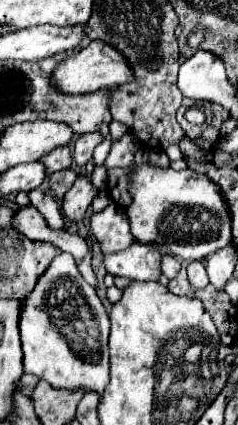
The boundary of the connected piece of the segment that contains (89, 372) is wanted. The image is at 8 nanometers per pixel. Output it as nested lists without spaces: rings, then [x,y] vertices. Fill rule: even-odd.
[[[61,253],[59,257],[55,257],[51,267],[43,273],[39,283],[35,285],[35,291],[27,295],[19,329],[21,329],[21,343],[23,343],[25,373],[37,375],[39,379],[47,381],[55,389],[69,389],[69,391],[81,389],[85,393],[95,391],[99,395],[103,393],[105,383],[109,381],[109,349],[107,349],[109,317],[95,289],[83,279],[71,255]]]

